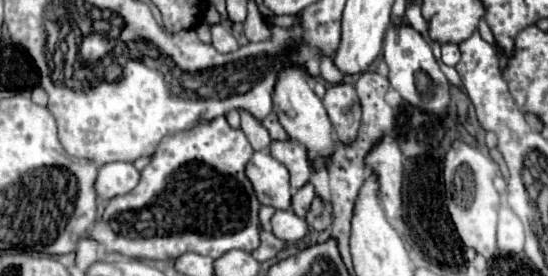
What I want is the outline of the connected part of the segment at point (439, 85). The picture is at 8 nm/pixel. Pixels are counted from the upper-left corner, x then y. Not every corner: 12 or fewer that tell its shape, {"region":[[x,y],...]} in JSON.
{"region":[[409,24],[383,40],[391,86],[445,116],[449,82],[431,44]]}

